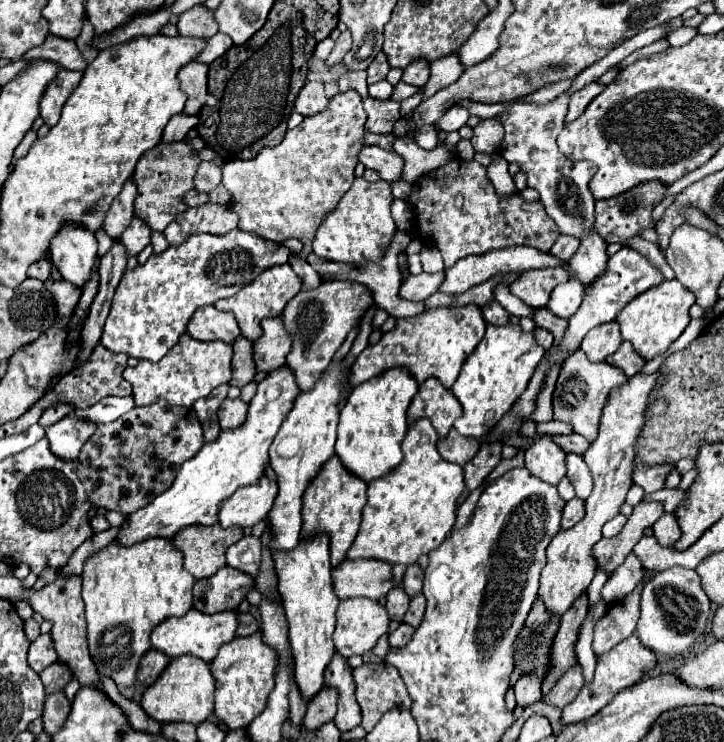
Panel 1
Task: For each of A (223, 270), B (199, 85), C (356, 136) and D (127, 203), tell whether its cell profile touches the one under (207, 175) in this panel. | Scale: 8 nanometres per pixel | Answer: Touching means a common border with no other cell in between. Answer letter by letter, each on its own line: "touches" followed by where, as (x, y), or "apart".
A: apart
B: apart
C: touches (222, 173)
D: apart

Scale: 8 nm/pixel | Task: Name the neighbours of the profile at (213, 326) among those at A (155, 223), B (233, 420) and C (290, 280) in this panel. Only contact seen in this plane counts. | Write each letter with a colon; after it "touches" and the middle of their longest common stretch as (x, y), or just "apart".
A: apart
B: apart
C: touches (234, 316)

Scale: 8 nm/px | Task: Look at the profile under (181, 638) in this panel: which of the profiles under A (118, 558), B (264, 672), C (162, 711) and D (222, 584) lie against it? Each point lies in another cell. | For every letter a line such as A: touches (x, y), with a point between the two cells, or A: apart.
A: touches (163, 620)
B: touches (220, 647)
C: touches (193, 655)
D: touches (212, 613)

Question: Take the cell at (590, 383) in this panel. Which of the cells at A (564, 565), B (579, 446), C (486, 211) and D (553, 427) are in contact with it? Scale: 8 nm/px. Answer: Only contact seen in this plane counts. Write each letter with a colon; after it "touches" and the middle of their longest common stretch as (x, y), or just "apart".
A: touches (605, 406)
B: touches (583, 436)
C: apart
D: touches (565, 422)

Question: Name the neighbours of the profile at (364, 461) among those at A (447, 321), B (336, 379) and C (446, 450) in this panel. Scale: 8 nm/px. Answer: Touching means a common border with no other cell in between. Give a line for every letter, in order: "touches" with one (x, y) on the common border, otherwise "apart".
A: touches (388, 369)
B: touches (336, 429)
C: apart

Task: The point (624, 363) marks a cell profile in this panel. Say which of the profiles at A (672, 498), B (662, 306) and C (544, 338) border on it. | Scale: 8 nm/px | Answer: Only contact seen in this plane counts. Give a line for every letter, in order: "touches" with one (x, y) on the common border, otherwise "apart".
A: apart
B: touches (635, 349)
C: apart

